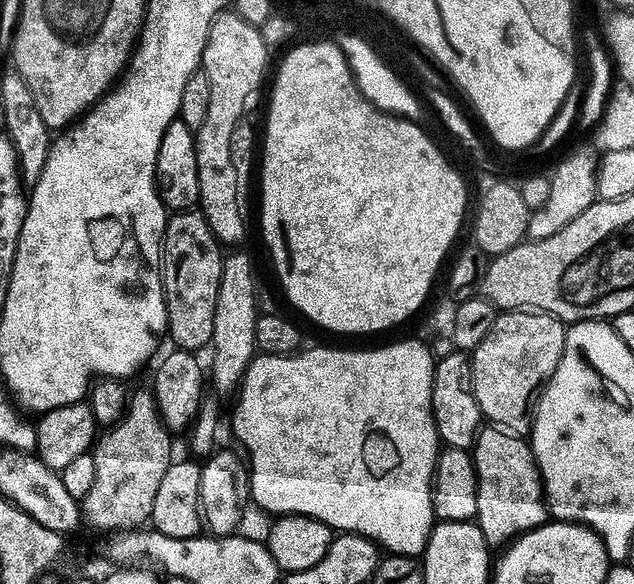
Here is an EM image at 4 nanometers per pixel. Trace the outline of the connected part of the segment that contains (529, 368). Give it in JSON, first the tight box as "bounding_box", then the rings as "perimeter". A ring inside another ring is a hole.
{"bounding_box":[471,310,568,434],"perimeter":[[[517,310],[497,315],[490,334],[486,334],[486,338],[478,345],[476,351],[471,353],[474,394],[478,398],[481,417],[489,425],[503,428],[513,434],[524,434],[529,431],[534,401],[558,370],[558,362],[562,362],[562,354],[566,350],[568,328],[558,317],[556,314],[535,310]]]}

